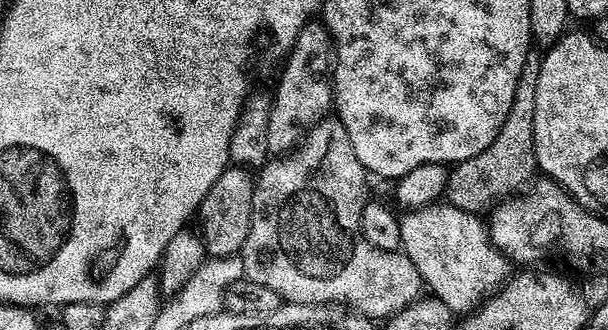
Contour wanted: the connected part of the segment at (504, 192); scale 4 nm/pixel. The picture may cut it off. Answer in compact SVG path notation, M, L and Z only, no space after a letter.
M528 52L525 67L521 67L521 75L517 79L517 91L513 91L513 107L509 107L505 123L501 123L493 143L489 143L481 155L459 162L448 172L446 204L479 215L484 212L482 209L490 210L500 202L522 194L536 180L533 111L537 111L537 75L542 62L538 52Z

